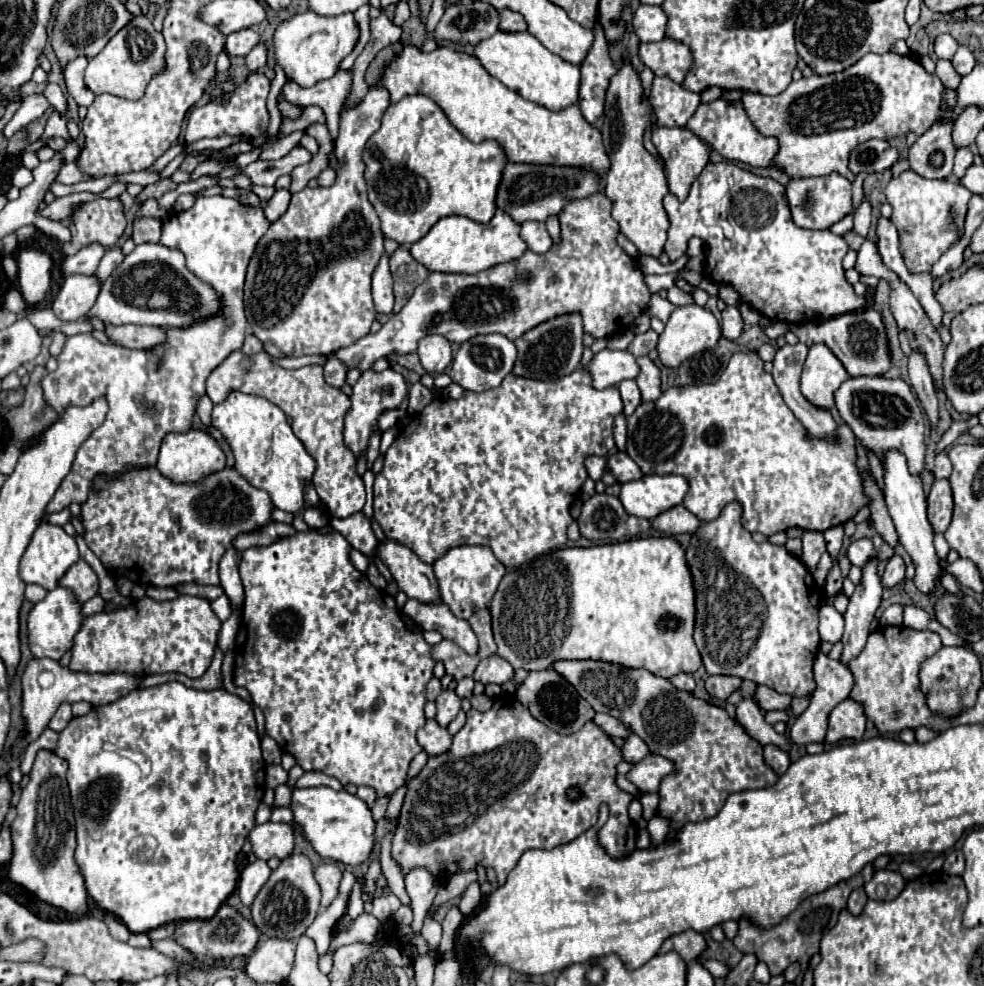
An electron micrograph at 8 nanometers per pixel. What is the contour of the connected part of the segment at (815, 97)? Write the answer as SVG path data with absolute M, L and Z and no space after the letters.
M888 52L866 54L838 74L800 78L778 96L744 92L742 106L762 136L774 136L778 140L780 148L772 158L772 168L790 178L838 172L854 182L856 174L848 168L850 152L872 138L890 140L910 130L922 136L934 124L934 116L938 116L942 92L940 78L928 74L920 62Z

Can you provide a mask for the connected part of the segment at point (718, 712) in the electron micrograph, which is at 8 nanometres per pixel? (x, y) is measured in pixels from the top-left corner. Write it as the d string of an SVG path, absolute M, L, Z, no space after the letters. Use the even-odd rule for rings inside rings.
M562 660L554 664L554 668L578 690L578 694L596 710L614 716L624 726L630 728L630 732L638 734L648 750L652 754L658 754L674 764L674 772L664 776L664 780L658 786L658 816L666 818L670 822L668 838L674 840L676 832L688 824L688 822L702 822L708 818L714 818L724 800L734 792L744 792L752 788L768 788L778 782L776 772L764 762L762 756L762 744L758 744L754 738L746 734L746 730L728 716L728 712L720 706L714 706L702 698L696 698L690 692L682 692L670 684L670 680L650 674L644 668L624 668L608 662L594 662L594 660Z

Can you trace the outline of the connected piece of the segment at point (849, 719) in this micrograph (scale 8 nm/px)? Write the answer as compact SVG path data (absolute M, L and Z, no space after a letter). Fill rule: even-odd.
M846 698L828 716L826 742L862 740L864 728L866 728L866 714L862 712L862 706Z

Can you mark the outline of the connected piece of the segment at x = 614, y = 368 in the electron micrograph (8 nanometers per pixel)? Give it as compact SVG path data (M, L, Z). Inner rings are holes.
M608 348L598 352L584 368L592 374L594 388L598 390L616 386L618 382L626 378L636 378L640 374L640 366L636 364L636 358L630 356L630 352L614 352Z

